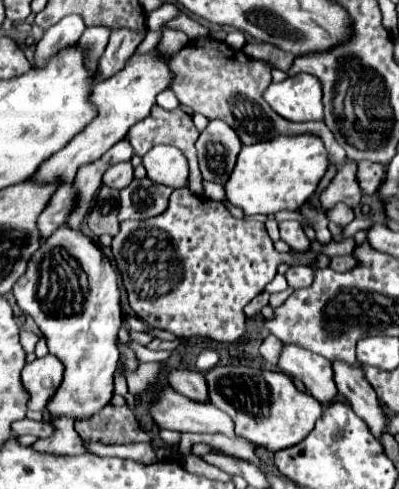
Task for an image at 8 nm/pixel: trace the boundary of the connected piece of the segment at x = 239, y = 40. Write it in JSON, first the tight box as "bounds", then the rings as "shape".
{"bounds":[225,32,246,51],"shape":[[[230,32],[225,38],[225,43],[233,50],[239,51],[246,44],[245,35],[242,32]]]}

